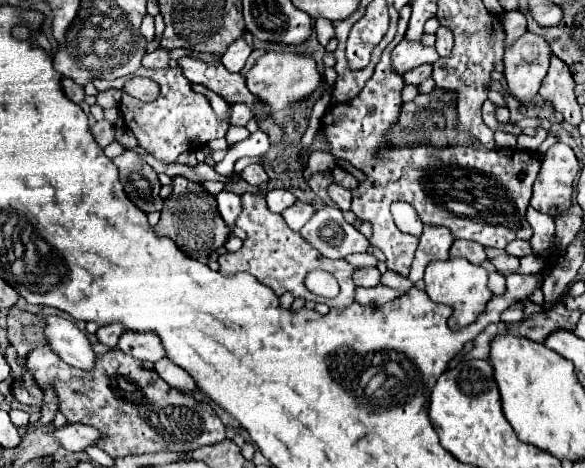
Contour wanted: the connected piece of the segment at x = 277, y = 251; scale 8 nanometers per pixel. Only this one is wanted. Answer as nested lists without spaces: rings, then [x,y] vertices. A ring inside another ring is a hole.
[[[243,193],[243,211],[237,217],[235,225],[239,229],[243,229],[247,233],[247,239],[241,247],[241,251],[237,253],[225,253],[219,255],[219,273],[223,273],[225,277],[235,275],[235,273],[249,273],[253,275],[259,283],[267,285],[269,289],[273,289],[273,293],[277,297],[281,297],[283,293],[293,293],[295,299],[305,299],[305,301],[315,301],[317,297],[313,293],[309,293],[305,289],[305,275],[311,269],[325,269],[329,273],[333,273],[341,285],[341,293],[337,299],[325,299],[325,303],[329,307],[347,307],[355,301],[355,283],[351,279],[355,267],[349,265],[347,261],[333,261],[323,257],[317,249],[313,249],[311,245],[307,245],[307,241],[303,241],[303,237],[299,237],[299,233],[291,231],[287,227],[287,223],[283,221],[281,215],[271,213],[267,209],[265,197],[259,193]]]

